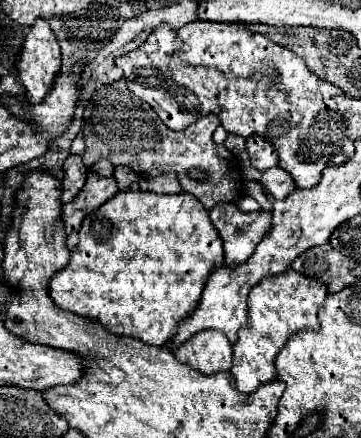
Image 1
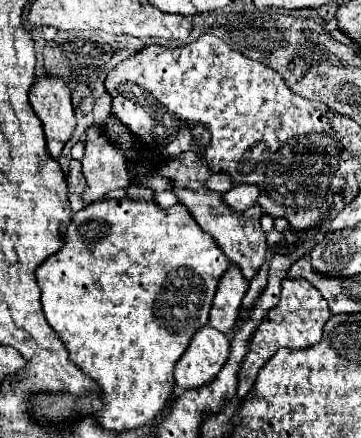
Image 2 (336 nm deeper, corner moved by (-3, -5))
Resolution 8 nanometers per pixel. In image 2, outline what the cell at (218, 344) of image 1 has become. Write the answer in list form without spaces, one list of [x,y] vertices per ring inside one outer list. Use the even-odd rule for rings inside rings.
[[[203,326],[175,366],[177,386],[187,390],[209,384],[227,362],[229,346],[229,336],[211,326]]]

